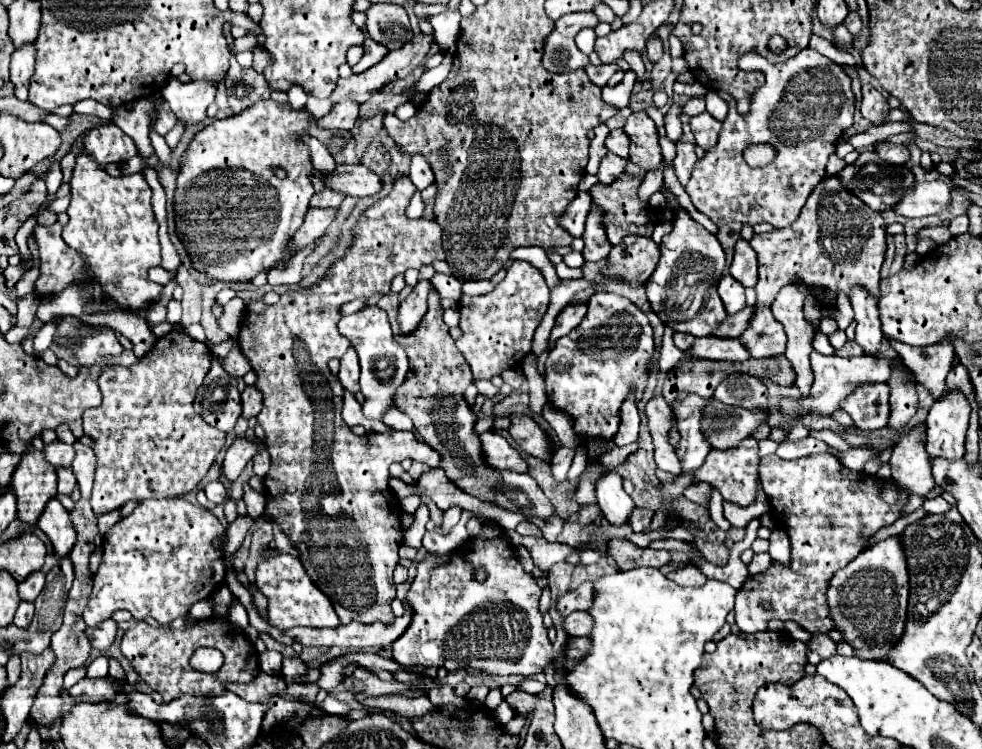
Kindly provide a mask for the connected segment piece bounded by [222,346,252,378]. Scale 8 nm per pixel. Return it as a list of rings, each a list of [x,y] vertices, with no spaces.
[[[232,346],[232,350],[228,352],[228,358],[222,362],[222,366],[234,378],[242,378],[244,374],[248,374],[252,370],[248,366],[248,360],[244,358],[244,354],[240,354],[240,346]]]

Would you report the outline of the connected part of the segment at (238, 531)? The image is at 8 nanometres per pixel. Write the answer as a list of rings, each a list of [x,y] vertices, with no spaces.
[[[238,516],[238,518],[228,526],[228,530],[226,530],[226,546],[224,546],[224,554],[226,554],[226,556],[228,556],[228,554],[234,554],[234,552],[240,548],[240,544],[242,544],[246,532],[250,530],[252,522],[254,522],[254,520],[252,520],[250,516]]]

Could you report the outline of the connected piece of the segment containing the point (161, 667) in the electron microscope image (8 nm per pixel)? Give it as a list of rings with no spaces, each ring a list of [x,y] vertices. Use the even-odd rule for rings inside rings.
[[[206,618],[198,620],[192,626],[184,626],[184,630],[168,628],[168,626],[148,626],[144,621],[138,622],[134,627],[126,630],[121,642],[122,654],[130,660],[132,668],[140,674],[140,678],[156,690],[164,702],[172,702],[182,694],[192,696],[208,696],[208,694],[224,694],[226,682],[250,682],[258,672],[258,652],[244,634],[242,628],[228,620],[220,618]],[[200,646],[218,648],[224,654],[224,666],[216,674],[204,674],[194,670],[188,660]]]

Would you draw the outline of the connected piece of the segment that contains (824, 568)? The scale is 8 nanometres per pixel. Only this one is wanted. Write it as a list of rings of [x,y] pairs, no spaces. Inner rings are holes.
[[[810,454],[798,460],[788,460],[780,464],[780,458],[766,456],[760,462],[760,480],[764,484],[764,492],[768,494],[770,500],[770,514],[776,518],[778,526],[782,526],[790,538],[790,564],[782,566],[778,562],[772,562],[768,570],[762,574],[750,576],[744,586],[736,594],[736,626],[744,634],[756,634],[756,632],[768,632],[768,622],[770,620],[782,620],[782,622],[796,622],[800,628],[804,628],[810,634],[828,634],[834,630],[830,610],[828,610],[828,600],[826,600],[826,590],[828,582],[836,574],[836,570],[848,566],[856,554],[862,550],[870,548],[870,538],[884,526],[894,524],[898,518],[902,518],[904,506],[908,504],[908,490],[900,488],[896,484],[900,496],[896,504],[886,504],[880,500],[880,492],[884,490],[886,482],[878,476],[870,476],[866,472],[854,472],[842,466],[834,456],[830,454]],[[762,602],[770,602],[772,608],[764,610]]]

